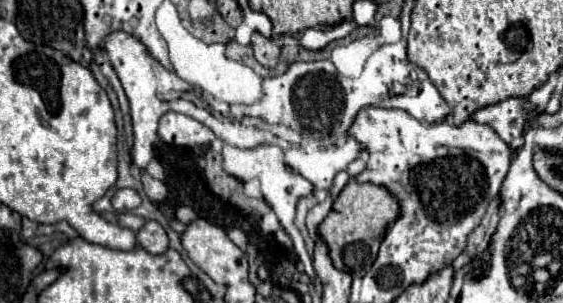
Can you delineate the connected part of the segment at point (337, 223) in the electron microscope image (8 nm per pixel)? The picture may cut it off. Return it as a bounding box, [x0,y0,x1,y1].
[317,179,399,277]

